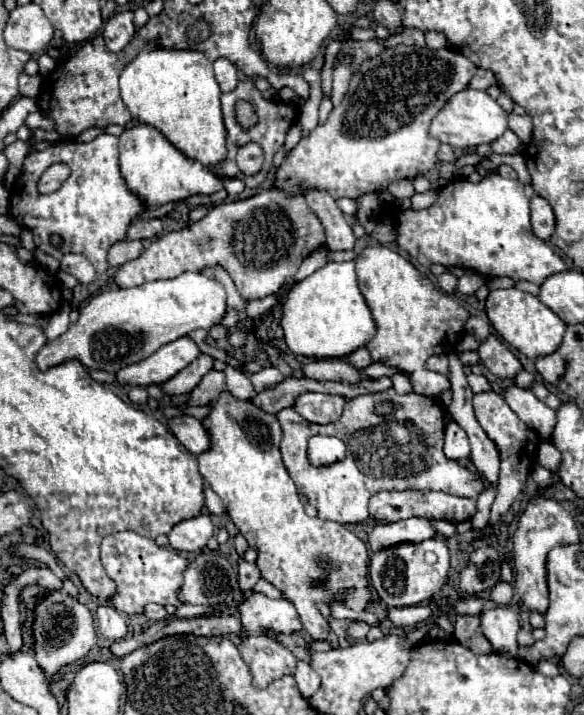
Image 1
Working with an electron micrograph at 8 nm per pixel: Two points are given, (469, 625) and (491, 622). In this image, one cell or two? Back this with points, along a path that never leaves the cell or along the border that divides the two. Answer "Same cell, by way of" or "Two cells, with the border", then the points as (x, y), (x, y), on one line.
Two cells, with the border (481, 615), (482, 632), (484, 633), (484, 636), (486, 636), (486, 638), (490, 641), (493, 651)

